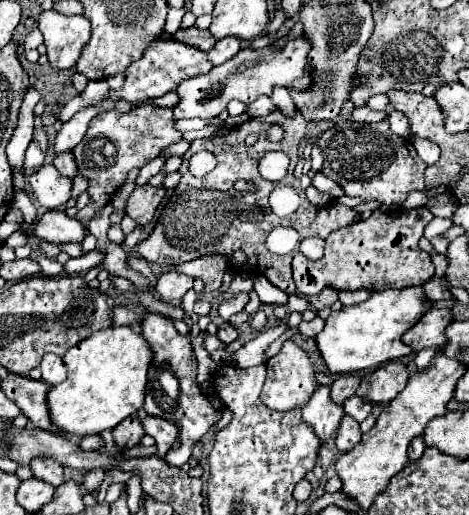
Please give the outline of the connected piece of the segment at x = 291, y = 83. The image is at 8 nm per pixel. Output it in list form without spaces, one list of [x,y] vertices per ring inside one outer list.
[[[303,37],[289,41],[281,51],[275,51],[271,47],[265,47],[259,51],[253,51],[249,47],[241,49],[233,59],[225,61],[219,67],[213,67],[207,75],[191,77],[191,79],[183,81],[183,85],[179,85],[179,89],[177,89],[179,103],[173,107],[175,119],[183,119],[183,117],[211,119],[211,117],[217,117],[227,107],[227,103],[231,99],[239,99],[245,105],[249,105],[261,93],[271,95],[271,87],[275,87],[275,85],[293,87],[297,91],[307,89],[311,83],[311,69],[309,69],[307,59],[305,59],[307,51],[309,51],[309,43]]]

